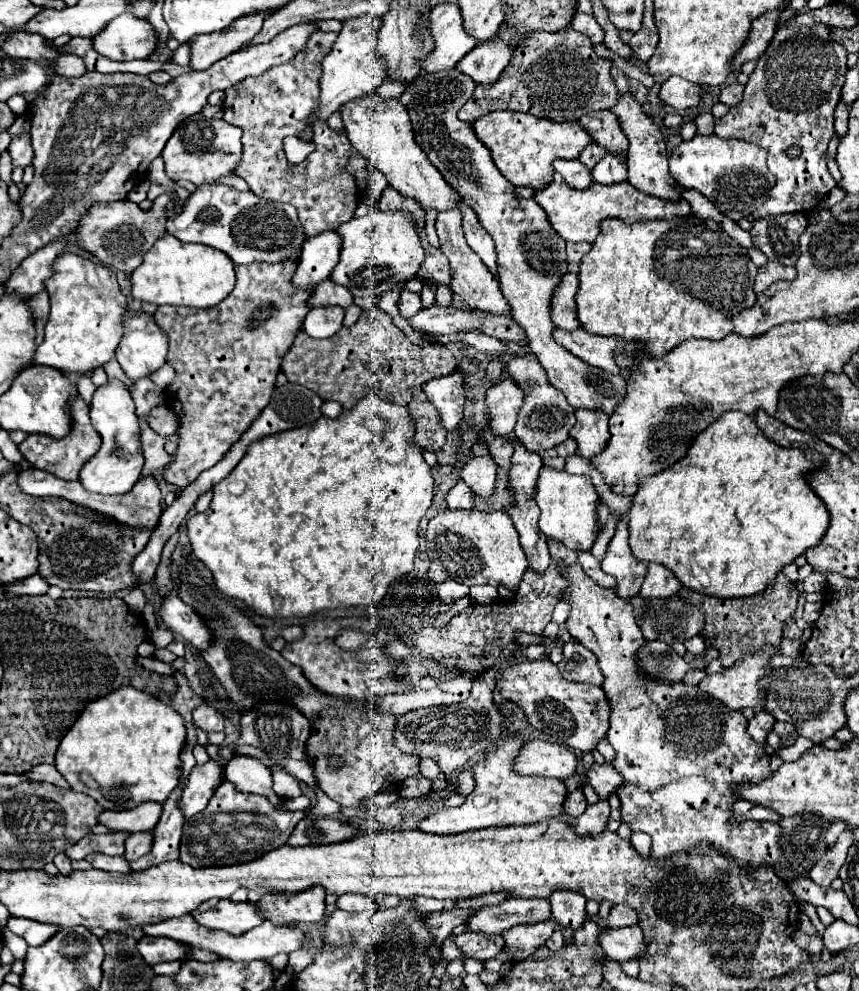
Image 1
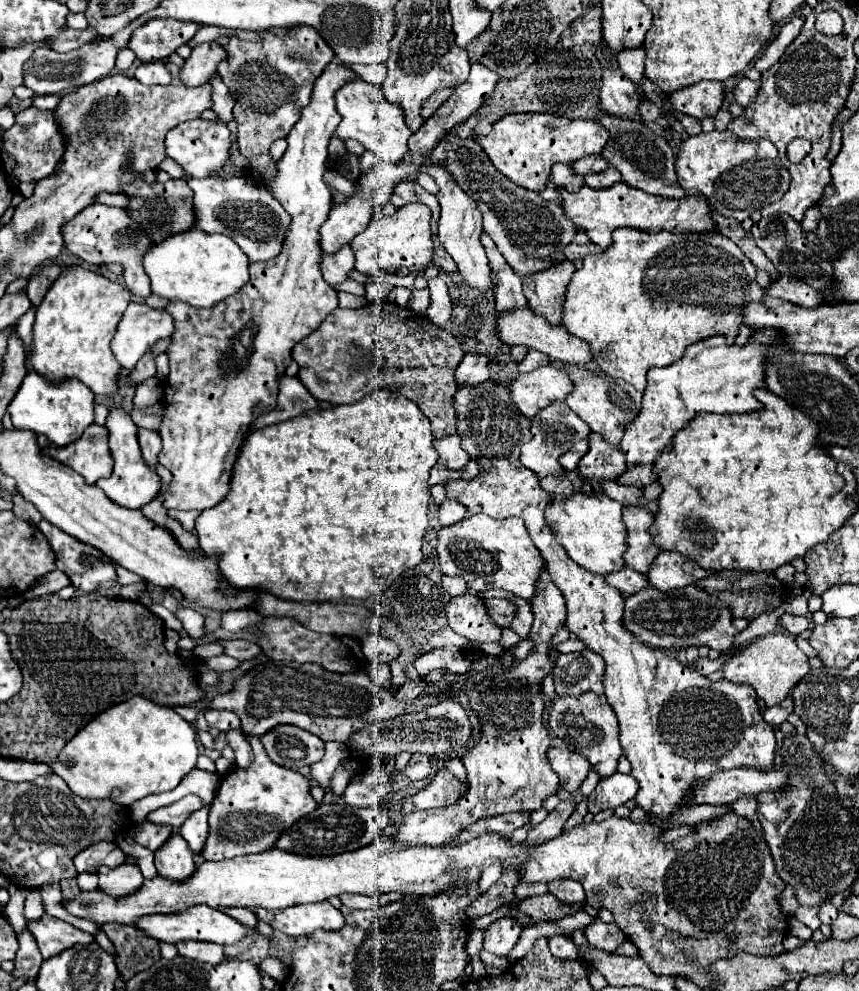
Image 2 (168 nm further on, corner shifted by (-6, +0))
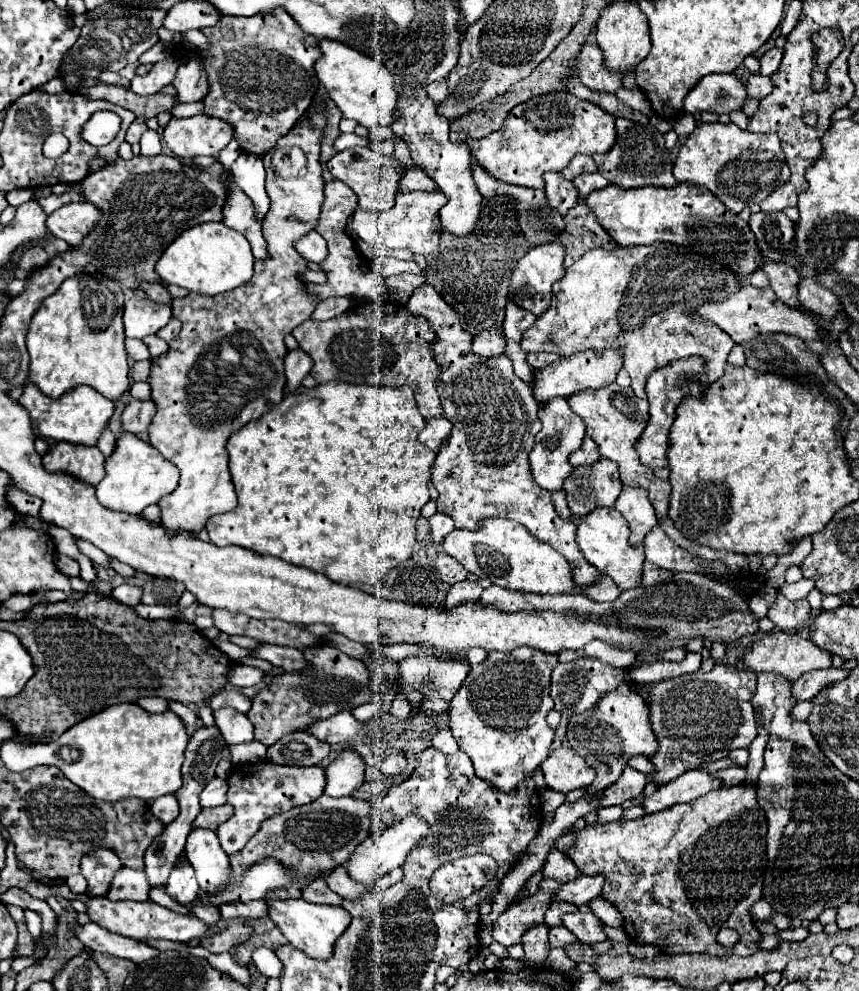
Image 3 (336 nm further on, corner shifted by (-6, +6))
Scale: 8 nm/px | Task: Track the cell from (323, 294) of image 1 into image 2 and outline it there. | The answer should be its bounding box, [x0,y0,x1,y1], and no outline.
[321,247,355,287]

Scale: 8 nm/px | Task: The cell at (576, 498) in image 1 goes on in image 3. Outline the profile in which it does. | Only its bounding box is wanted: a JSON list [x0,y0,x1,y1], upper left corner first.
[575,509,645,591]

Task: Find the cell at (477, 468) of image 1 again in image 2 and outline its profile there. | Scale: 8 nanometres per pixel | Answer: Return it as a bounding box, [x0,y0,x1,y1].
[433,435,471,471]

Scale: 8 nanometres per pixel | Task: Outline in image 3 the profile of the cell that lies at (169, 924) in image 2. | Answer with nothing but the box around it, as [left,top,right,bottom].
[87,899,209,941]

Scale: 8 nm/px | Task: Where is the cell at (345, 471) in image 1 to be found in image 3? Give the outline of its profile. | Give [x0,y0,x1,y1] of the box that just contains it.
[207,381,437,585]

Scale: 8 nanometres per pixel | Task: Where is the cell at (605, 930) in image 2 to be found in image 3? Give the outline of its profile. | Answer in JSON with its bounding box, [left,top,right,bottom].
[563,911,607,945]

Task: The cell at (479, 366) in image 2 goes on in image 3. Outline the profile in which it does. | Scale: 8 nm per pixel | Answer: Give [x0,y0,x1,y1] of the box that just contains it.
[473,329,505,357]

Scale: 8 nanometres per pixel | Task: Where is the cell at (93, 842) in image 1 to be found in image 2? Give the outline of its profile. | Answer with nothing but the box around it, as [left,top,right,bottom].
[73,841,125,871]

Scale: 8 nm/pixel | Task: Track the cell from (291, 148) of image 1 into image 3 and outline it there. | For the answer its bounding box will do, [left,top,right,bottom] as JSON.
[315,41,397,129]

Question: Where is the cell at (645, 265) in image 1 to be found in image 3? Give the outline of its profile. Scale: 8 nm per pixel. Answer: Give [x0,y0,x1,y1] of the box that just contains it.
[523,243,739,399]

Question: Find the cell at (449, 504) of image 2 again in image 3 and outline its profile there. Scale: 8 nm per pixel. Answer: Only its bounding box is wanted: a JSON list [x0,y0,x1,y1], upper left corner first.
[429,513,455,549]

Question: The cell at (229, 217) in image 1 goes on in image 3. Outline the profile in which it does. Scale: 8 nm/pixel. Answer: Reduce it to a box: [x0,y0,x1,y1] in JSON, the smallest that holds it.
[223,171,267,259]

